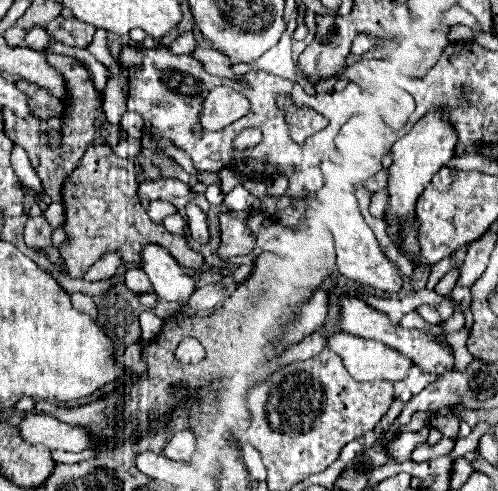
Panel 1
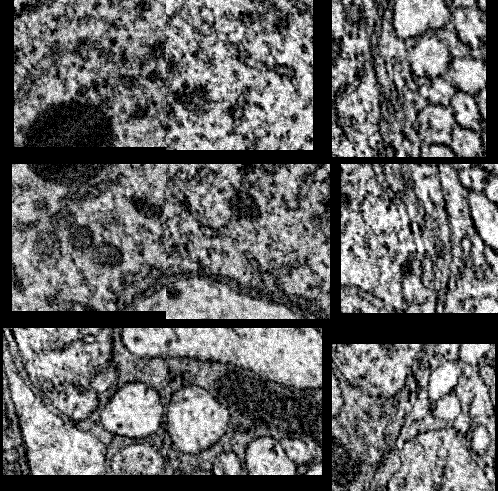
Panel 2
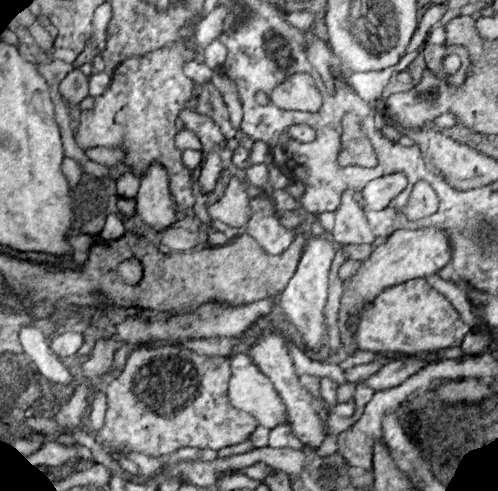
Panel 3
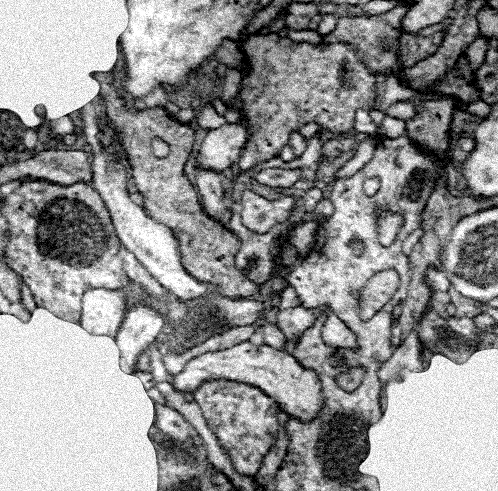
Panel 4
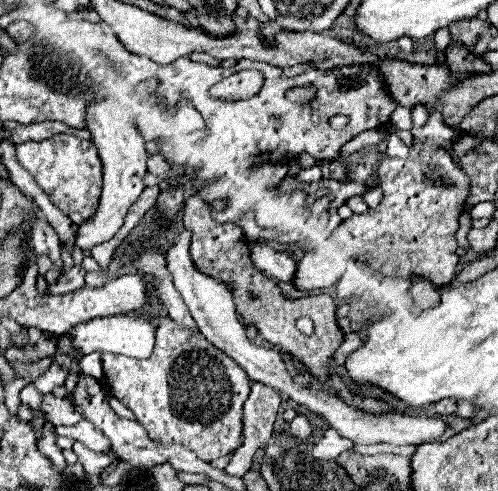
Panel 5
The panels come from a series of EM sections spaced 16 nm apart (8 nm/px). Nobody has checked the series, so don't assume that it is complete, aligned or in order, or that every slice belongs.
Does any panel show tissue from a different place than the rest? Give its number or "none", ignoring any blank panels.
2

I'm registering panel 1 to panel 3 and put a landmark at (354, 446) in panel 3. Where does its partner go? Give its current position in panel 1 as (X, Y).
(484, 346)

